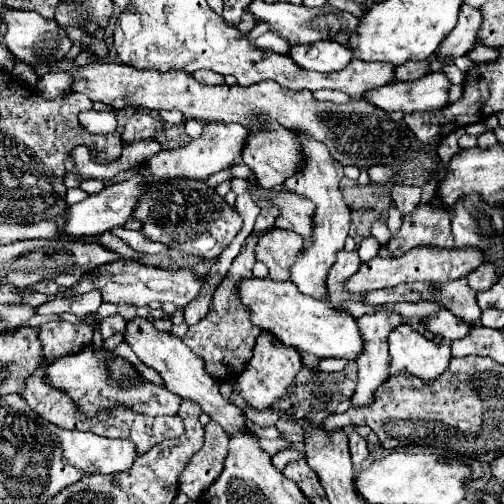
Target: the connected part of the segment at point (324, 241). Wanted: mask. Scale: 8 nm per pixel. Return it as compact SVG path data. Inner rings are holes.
M300 136L300 138L302 138L304 150L308 152L310 160L308 160L308 164L304 164L302 172L298 172L292 180L286 180L284 188L298 194L300 198L314 202L316 212L312 216L310 240L298 252L294 264L290 266L290 280L300 288L300 292L304 292L308 296L316 296L320 300L326 300L328 294L324 292L324 274L328 274L334 254L344 246L344 240L346 240L348 228L350 228L350 208L346 206L344 198L342 198L342 190L338 186L344 176L344 166L330 156L330 152L328 152L328 148L324 148L324 144L318 144L316 140L306 140L304 136Z

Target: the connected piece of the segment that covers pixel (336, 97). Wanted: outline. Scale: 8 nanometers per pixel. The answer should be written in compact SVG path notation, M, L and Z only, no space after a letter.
M316 90L314 96L320 101L329 101L335 104L344 104L350 100L348 94L342 94L342 92L336 92L336 90Z

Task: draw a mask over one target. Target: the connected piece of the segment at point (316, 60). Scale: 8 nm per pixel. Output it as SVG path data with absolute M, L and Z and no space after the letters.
M318 40L316 44L294 46L290 50L290 56L298 66L314 72L336 72L338 68L348 66L348 62L352 60L350 50L332 40Z

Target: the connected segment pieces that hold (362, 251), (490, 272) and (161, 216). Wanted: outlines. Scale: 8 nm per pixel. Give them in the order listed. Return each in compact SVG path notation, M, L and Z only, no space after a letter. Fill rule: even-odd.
M372 236L370 238L364 238L362 244L360 244L360 248L358 248L360 260L362 262L368 262L370 258L374 258L378 254L378 250L380 250L380 242L376 238L372 238Z
M482 264L480 268L472 270L472 272L466 276L468 286L470 286L472 290L476 290L476 292L488 290L492 284L496 284L496 278L498 278L498 274L496 274L496 266L494 266L494 264Z
M166 180L150 184L140 206L136 206L134 218L144 224L142 234L146 238L202 260L216 260L242 228L240 214L232 212L224 198L202 180Z

